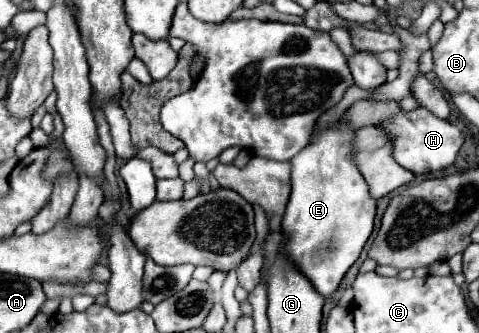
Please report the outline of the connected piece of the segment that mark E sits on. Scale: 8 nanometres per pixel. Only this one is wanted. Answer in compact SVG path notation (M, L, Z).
M337 119L331 127L313 131L307 147L303 147L303 151L299 151L291 159L293 191L287 203L287 211L283 215L283 233L285 233L283 251L291 261L295 261L297 267L301 267L301 273L309 277L313 287L323 297L329 297L339 287L347 269L359 259L359 253L373 231L377 213L377 201L369 195L369 185L353 161L353 139L355 131L349 127L349 123Z

